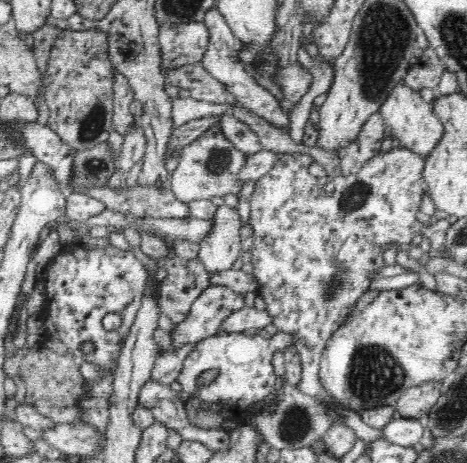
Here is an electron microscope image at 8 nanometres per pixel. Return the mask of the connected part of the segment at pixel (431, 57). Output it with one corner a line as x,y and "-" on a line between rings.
428,47
418,58
418,63
410,66
402,82
416,91
425,88
437,90
444,72
443,63
435,51

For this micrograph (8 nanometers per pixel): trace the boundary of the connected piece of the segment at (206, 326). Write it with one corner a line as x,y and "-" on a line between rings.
211,284
192,303
188,316
175,324
169,344
171,350
166,352
159,350
158,356
217,335
222,321
242,307
244,301
240,293
227,286

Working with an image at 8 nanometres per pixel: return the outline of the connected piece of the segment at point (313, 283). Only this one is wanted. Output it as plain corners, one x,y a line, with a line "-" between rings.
396,143
389,152
378,150
356,175
326,175
320,179
309,173
312,162
308,154
278,154
273,167
255,182
247,222
254,237
250,250
251,263
254,276
259,282
258,294
264,299
265,309
273,318
273,322
266,326
266,332
274,335
280,330
293,336
293,344
299,352
303,371
297,389
320,401
325,400
345,425
352,428
357,438
369,445
383,437
382,428
368,426
359,411
344,409
334,403
334,399
320,382
320,360
326,343
350,316
360,296
370,288
374,280
382,276
381,270
385,268
382,257
384,248
392,244
408,246
417,241
419,232
431,224
418,217
421,199
428,190
428,183
423,177
425,157

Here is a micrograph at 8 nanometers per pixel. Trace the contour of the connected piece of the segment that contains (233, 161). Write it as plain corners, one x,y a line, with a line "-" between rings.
212,126
195,142
181,148
177,168
170,175
172,193
186,204
195,200
211,200
215,196
224,197
229,193
237,195
242,188
237,176
245,160
246,155
224,137
219,126

